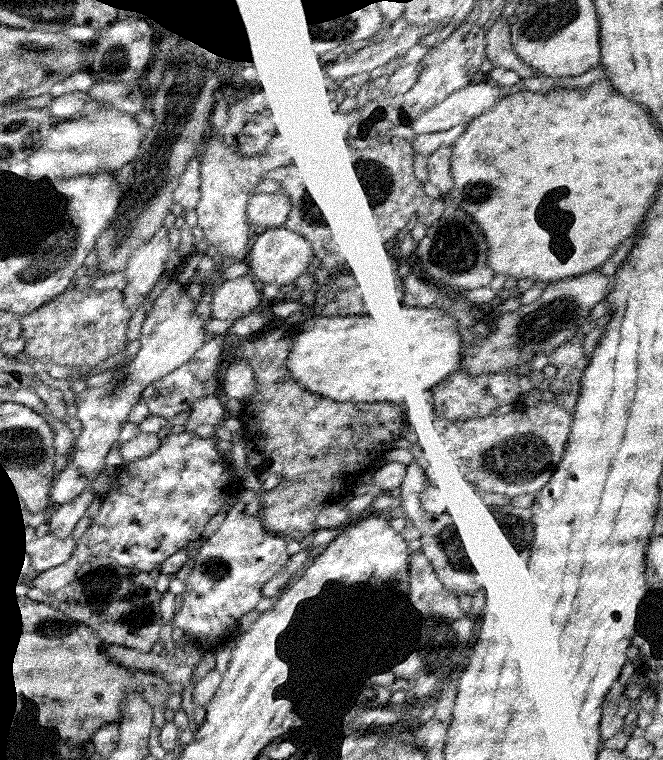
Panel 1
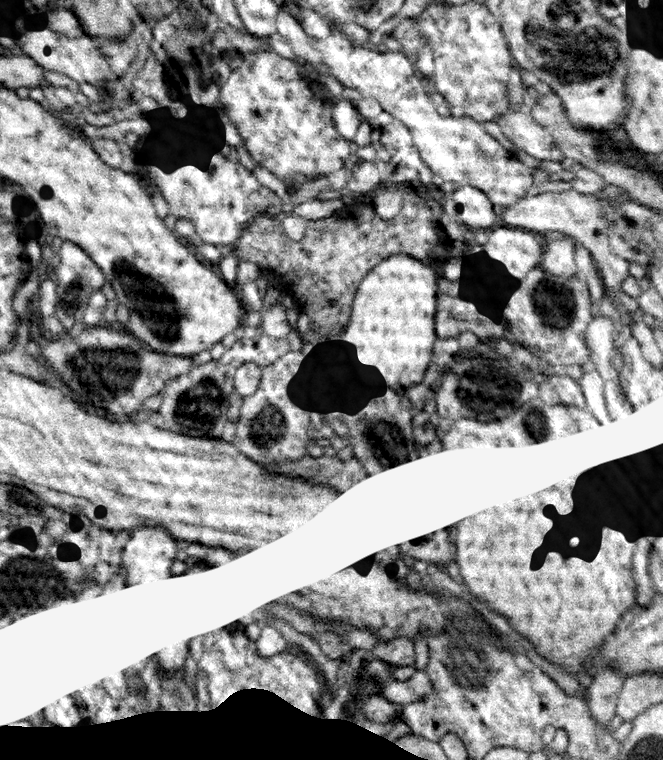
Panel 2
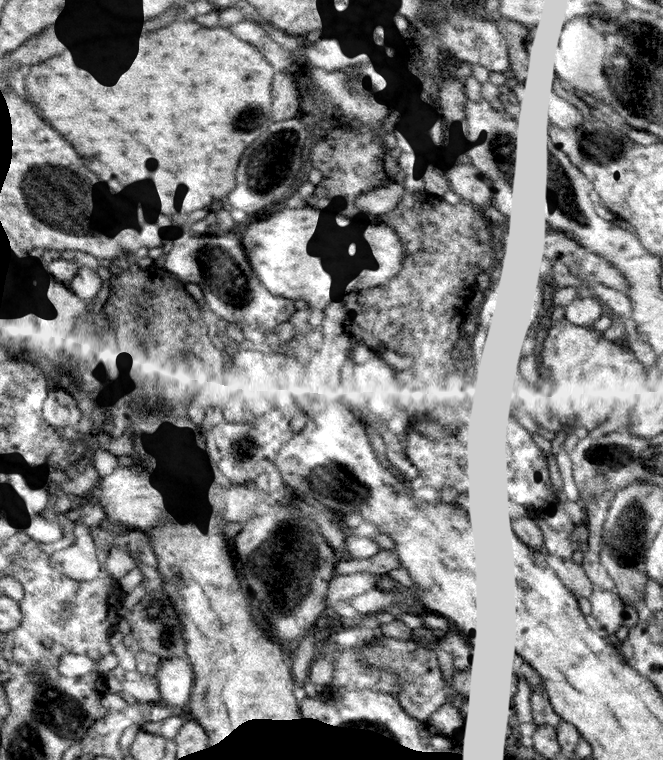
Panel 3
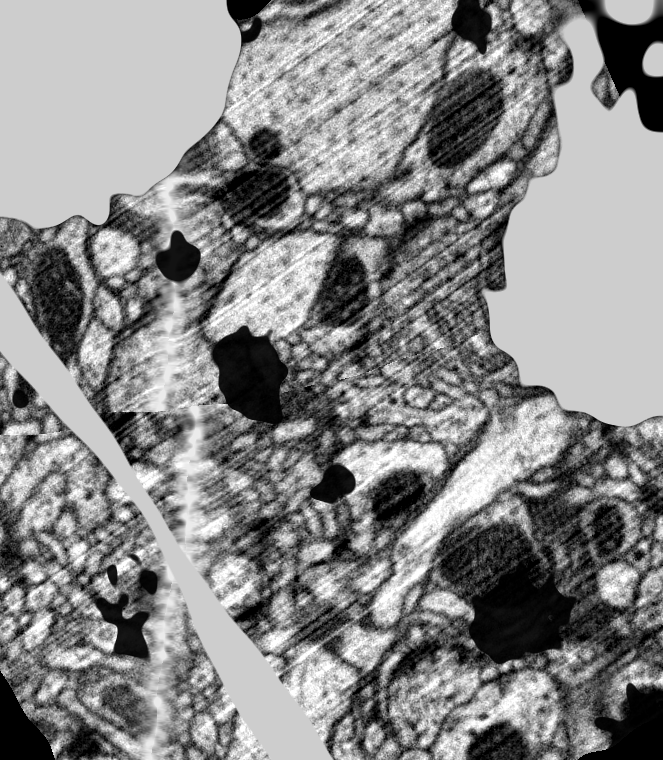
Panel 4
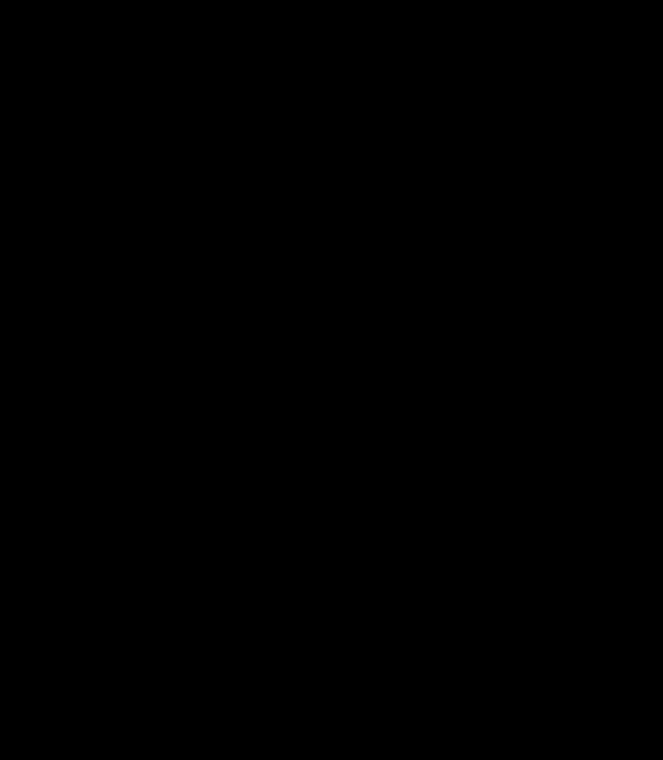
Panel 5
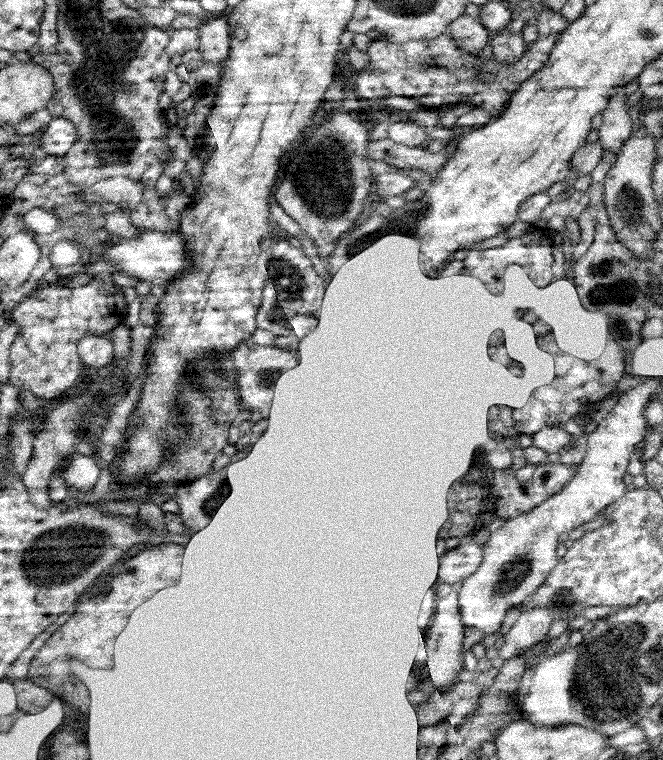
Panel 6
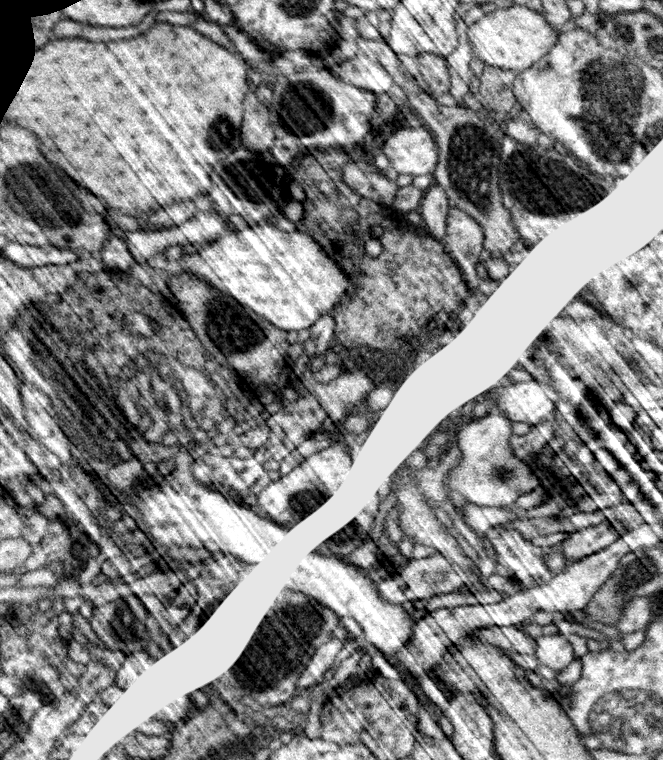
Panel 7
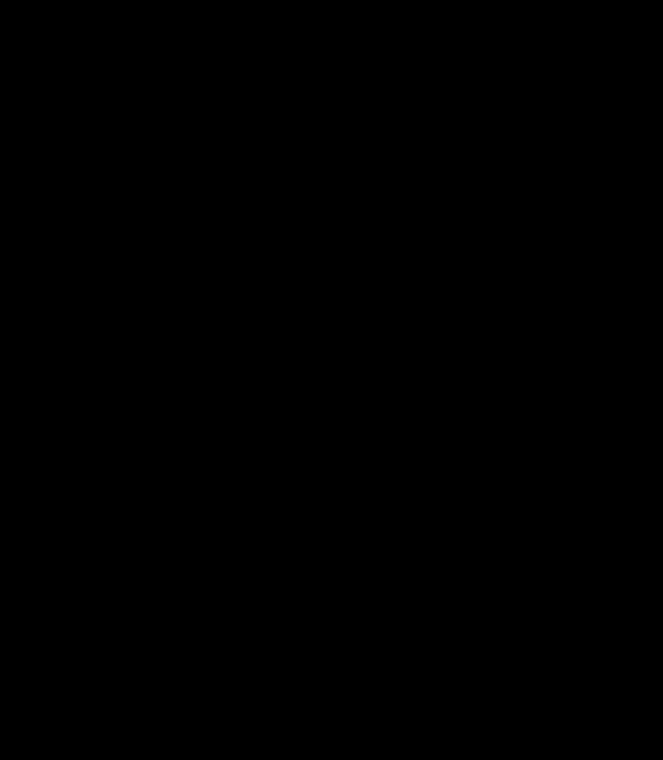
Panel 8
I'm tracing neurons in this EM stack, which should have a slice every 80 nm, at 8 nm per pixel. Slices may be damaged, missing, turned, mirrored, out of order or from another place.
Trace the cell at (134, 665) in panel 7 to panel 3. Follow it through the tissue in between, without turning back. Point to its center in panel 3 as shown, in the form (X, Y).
(174, 677)

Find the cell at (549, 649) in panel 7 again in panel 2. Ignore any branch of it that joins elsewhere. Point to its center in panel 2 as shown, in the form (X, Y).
(12, 72)

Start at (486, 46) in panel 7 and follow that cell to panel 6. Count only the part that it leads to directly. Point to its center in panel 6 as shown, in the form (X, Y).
(529, 753)

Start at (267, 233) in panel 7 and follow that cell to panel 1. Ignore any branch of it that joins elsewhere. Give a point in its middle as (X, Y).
(382, 358)

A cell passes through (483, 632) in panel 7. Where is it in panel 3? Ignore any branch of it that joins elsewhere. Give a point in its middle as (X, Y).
(572, 576)

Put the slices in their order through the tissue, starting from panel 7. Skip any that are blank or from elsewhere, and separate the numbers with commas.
7, 4, 3, 6, 2, 1

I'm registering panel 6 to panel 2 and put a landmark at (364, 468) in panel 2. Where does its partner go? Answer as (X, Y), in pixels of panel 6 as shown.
(207, 475)

